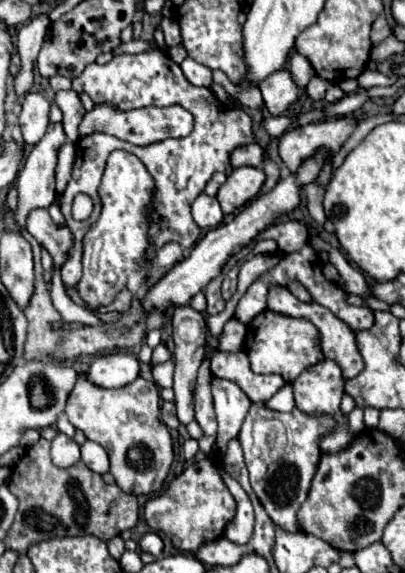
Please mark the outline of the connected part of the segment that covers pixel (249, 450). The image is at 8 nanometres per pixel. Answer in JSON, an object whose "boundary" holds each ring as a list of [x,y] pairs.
{"boundary":[[[252,404],[238,442],[244,450],[252,488],[276,526],[288,532],[300,532],[296,522],[296,510],[306,500],[310,482],[316,474],[316,466],[322,456],[320,440],[326,434],[332,434],[334,428],[336,420],[330,414],[306,414],[298,408],[282,414],[264,408],[264,404]]]}

